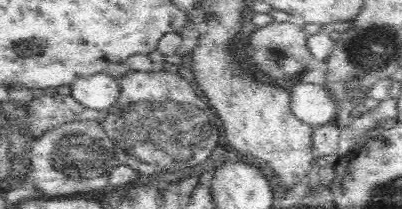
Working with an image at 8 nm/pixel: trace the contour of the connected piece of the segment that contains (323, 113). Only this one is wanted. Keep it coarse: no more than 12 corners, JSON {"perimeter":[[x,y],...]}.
{"perimeter":[[295,84],[289,106],[311,130],[335,122],[323,85]]}

